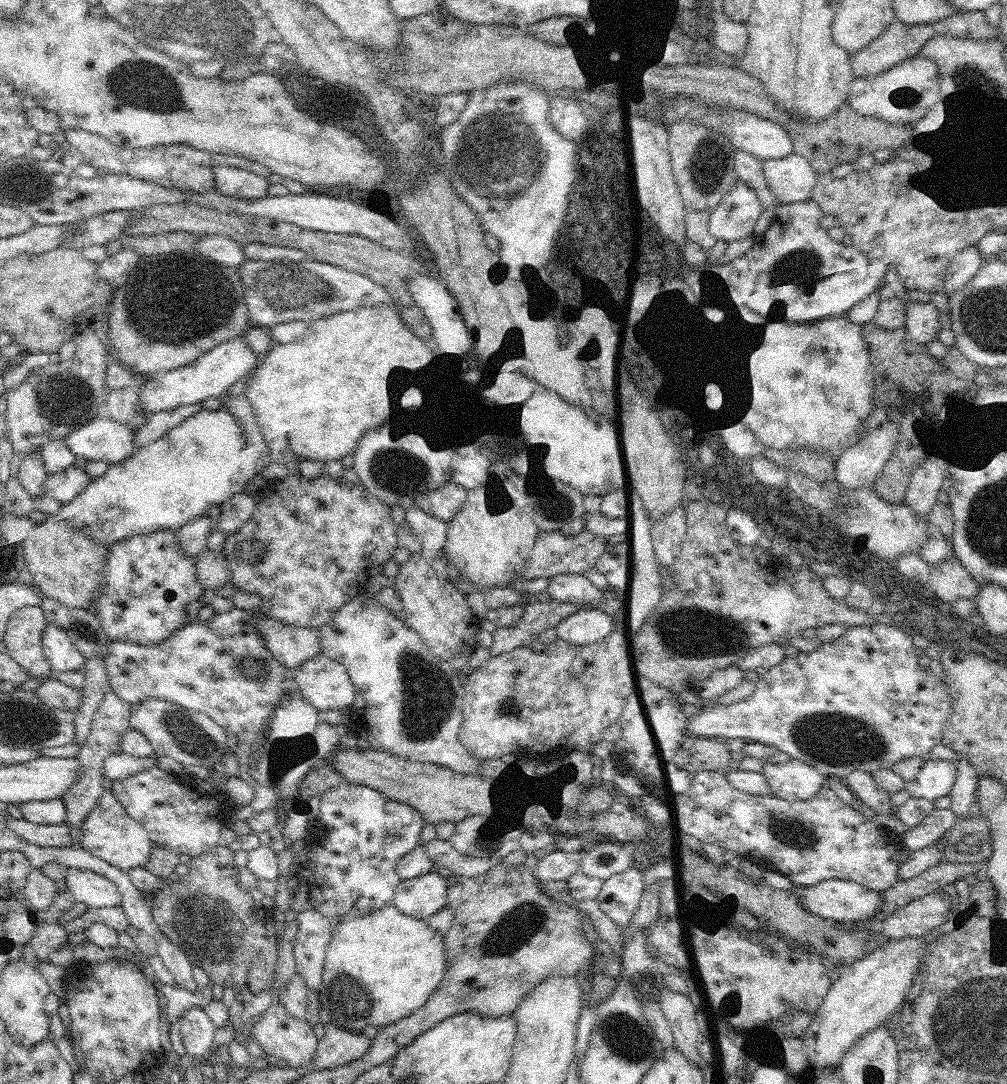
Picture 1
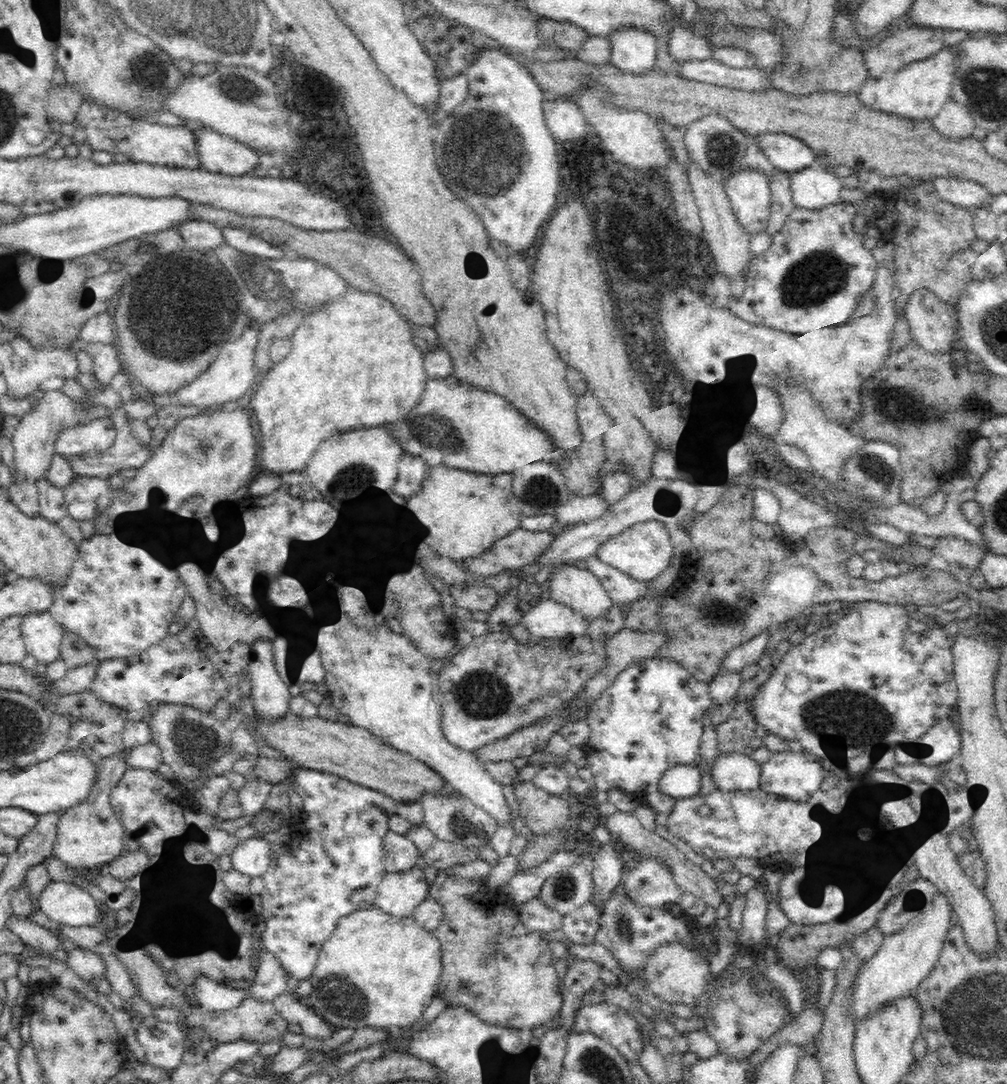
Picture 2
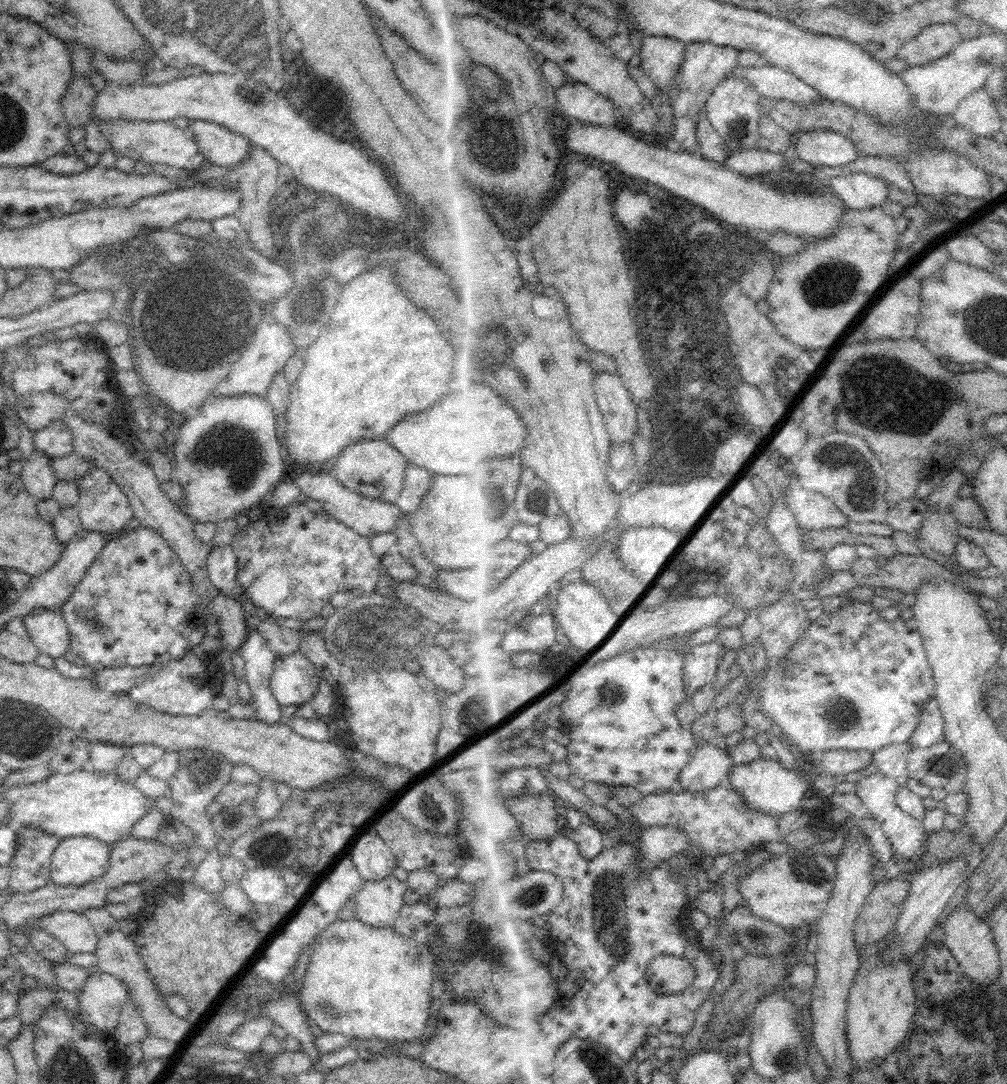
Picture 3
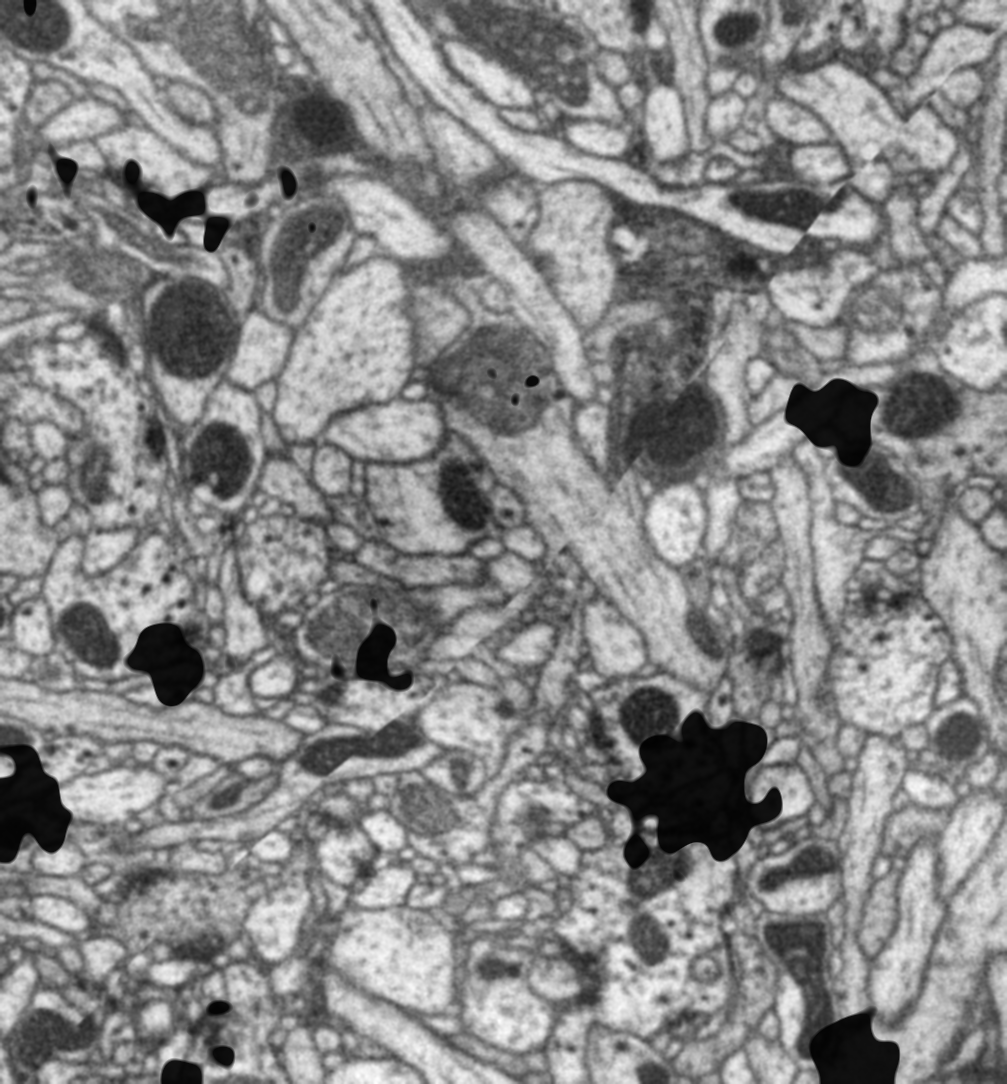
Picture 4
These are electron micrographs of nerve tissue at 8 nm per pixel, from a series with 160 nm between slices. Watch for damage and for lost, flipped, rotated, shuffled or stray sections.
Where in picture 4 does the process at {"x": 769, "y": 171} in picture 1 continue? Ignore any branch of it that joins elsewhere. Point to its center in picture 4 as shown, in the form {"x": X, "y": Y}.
{"x": 873, "y": 177}

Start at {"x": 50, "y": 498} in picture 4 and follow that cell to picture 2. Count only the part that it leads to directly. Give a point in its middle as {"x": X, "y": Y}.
{"x": 33, "y": 441}

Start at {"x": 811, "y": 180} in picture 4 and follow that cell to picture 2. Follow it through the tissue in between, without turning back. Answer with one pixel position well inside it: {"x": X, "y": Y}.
{"x": 786, "y": 153}

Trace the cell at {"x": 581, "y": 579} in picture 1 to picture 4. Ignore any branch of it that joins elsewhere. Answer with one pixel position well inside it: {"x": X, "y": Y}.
{"x": 617, "y": 649}

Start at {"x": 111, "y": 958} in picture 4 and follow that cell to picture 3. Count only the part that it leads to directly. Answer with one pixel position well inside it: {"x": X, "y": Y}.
{"x": 101, "y": 1002}

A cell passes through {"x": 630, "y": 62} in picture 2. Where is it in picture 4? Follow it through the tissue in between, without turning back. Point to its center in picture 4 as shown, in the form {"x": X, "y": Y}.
{"x": 664, "y": 116}

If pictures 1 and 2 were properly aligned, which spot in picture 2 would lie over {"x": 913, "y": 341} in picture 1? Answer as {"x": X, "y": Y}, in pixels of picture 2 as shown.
{"x": 940, "y": 349}

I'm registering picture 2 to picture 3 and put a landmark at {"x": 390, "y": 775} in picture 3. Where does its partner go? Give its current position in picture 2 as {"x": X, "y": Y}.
{"x": 386, "y": 749}

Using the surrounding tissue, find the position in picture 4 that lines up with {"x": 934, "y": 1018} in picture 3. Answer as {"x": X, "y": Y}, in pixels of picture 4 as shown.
{"x": 950, "y": 1011}

